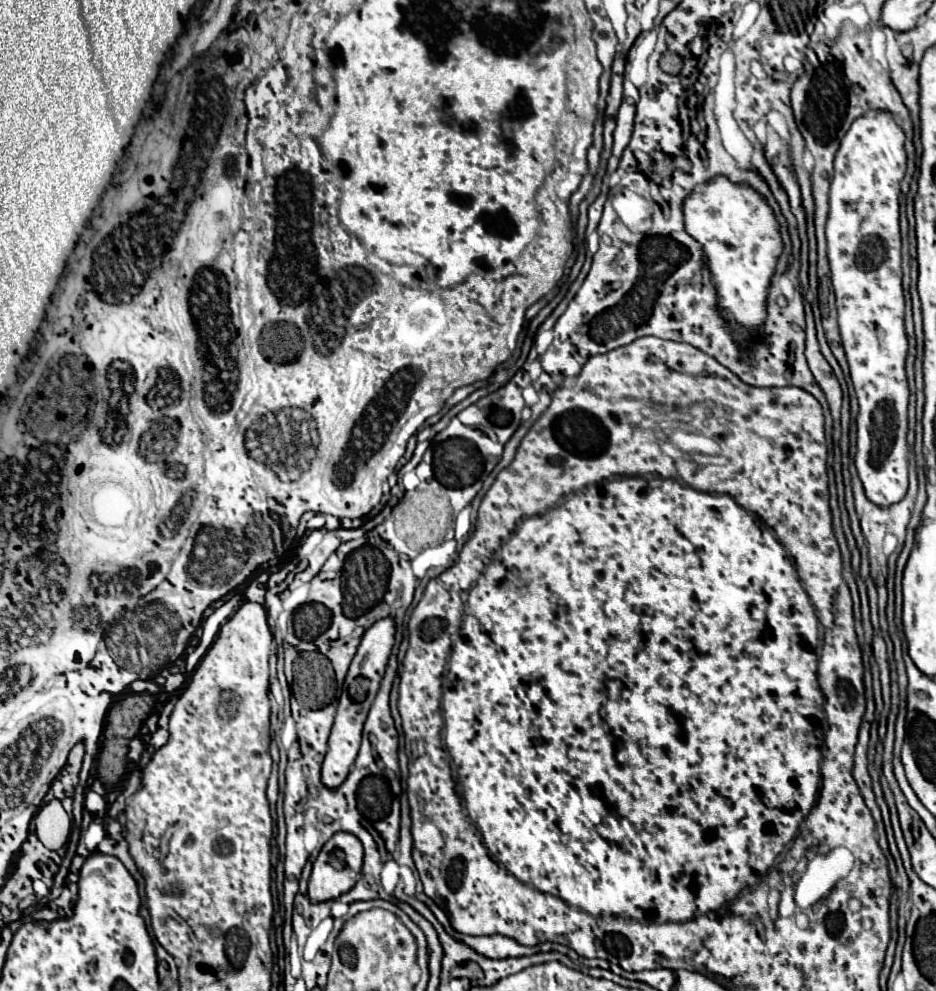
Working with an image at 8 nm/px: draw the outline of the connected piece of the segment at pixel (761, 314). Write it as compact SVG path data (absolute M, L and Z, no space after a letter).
M718 174L710 178L710 182L706 182L702 190L694 188L686 196L682 204L682 212L684 212L684 230L702 246L704 264L710 270L714 290L718 294L718 310L726 320L726 324L732 328L734 344L742 348L742 342L750 336L750 332L766 322L766 298L768 298L778 256L784 250L784 242L780 236L780 226L776 222L774 210L770 208L766 198L760 192L756 192L752 186L736 184L726 176Z

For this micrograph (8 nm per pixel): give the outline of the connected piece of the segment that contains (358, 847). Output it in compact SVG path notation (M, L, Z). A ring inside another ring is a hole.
M350 832L334 834L322 846L322 850L312 866L312 876L310 876L310 884L308 884L310 900L312 902L326 902L326 900L334 900L340 894L348 892L358 880L358 872L362 868L362 856L364 856L362 842L354 834L350 834Z

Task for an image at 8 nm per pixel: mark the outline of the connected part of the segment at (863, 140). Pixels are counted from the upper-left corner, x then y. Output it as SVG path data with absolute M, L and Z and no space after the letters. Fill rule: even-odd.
M874 110L858 116L844 134L834 158L834 178L830 182L830 214L826 224L828 262L832 286L836 292L838 324L842 346L850 366L850 378L858 396L858 452L856 468L866 496L878 506L900 502L908 490L908 382L904 362L908 340L904 330L904 294L902 294L901 233L898 226L900 182L906 174L906 134L898 120L886 110Z

